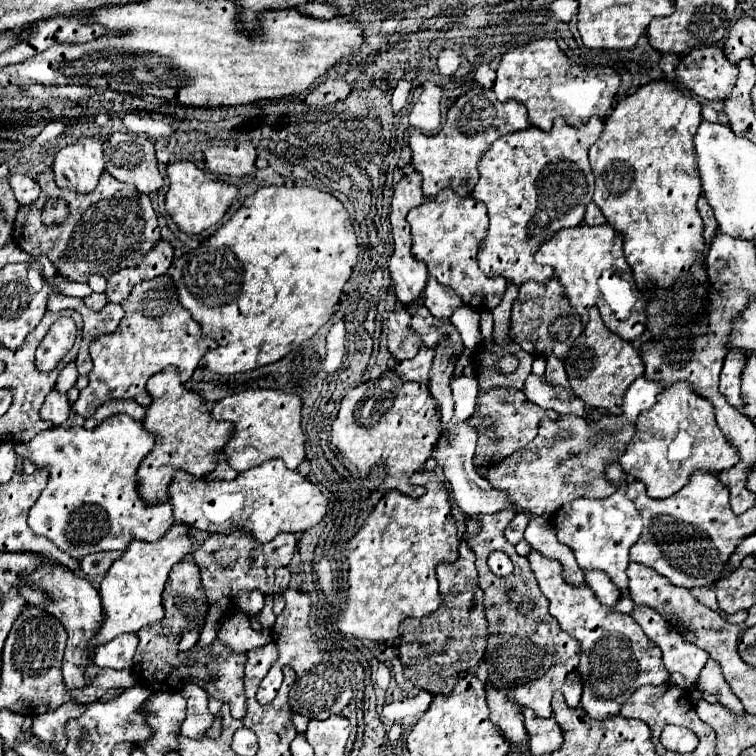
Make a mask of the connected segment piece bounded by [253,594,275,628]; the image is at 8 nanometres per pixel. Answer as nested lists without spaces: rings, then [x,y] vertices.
[[[271,594],[265,596],[265,606],[263,606],[263,610],[261,610],[257,616],[253,616],[253,620],[261,622],[263,628],[271,628],[271,626],[275,624],[275,614],[273,614],[273,596],[271,596]]]

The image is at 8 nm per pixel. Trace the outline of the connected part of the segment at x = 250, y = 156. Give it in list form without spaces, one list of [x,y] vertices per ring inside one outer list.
[[[223,146],[209,148],[205,152],[205,164],[215,176],[241,178],[255,172],[257,152],[253,146]]]

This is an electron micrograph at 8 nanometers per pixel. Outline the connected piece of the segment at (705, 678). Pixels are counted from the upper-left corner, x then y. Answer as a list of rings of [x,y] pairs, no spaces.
[[[709,658],[709,662],[703,666],[701,670],[701,676],[699,676],[699,690],[703,692],[711,692],[717,696],[717,700],[727,706],[731,712],[737,712],[741,714],[743,708],[741,708],[741,702],[737,700],[737,696],[733,696],[727,680],[723,678],[723,672],[719,668],[719,664],[715,660]]]

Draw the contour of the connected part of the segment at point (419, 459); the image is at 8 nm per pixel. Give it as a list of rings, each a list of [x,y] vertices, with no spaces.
[[[393,370],[349,390],[331,424],[333,446],[357,466],[361,480],[369,490],[385,492],[383,488],[401,488],[401,492],[409,496],[421,496],[425,492],[423,488],[413,486],[409,478],[423,468],[439,434],[439,410],[427,384],[405,382]]]

